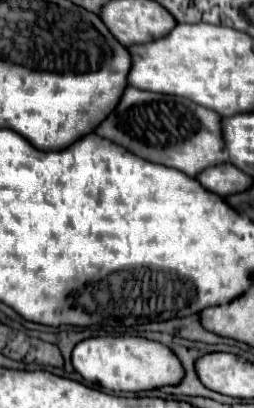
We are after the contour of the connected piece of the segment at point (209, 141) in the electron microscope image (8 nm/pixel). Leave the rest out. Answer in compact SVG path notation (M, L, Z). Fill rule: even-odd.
M128 87L118 107L106 121L100 123L96 133L152 163L174 167L190 177L200 175L208 167L226 163L226 155L222 151L222 117L216 111L210 111L184 97L180 97L178 105L178 97L174 95Z

